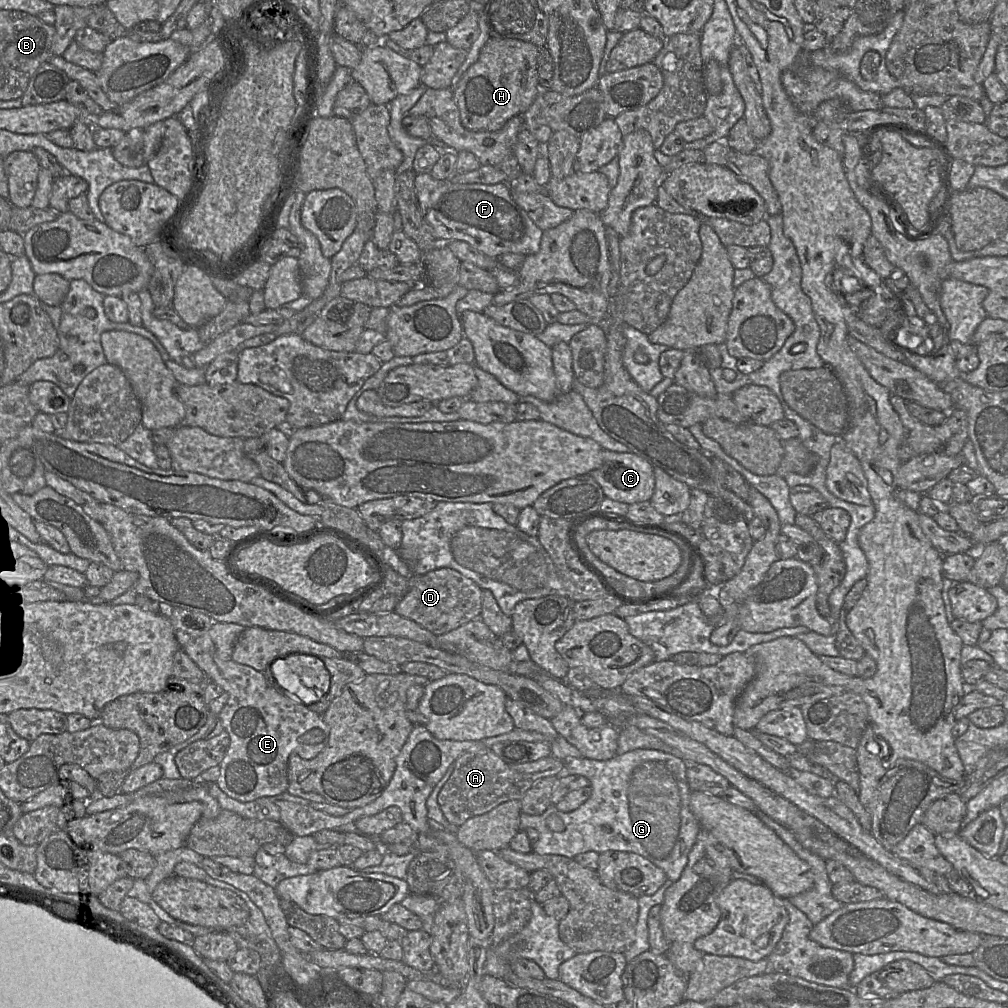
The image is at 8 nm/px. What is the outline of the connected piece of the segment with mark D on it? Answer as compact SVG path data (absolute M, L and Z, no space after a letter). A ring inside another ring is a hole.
M439 568L422 576L407 578L408 591L394 611L438 636L480 617L482 589L471 579L451 568Z

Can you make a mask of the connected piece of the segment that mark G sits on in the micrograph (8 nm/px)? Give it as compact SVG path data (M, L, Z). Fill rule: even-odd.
M634 749L604 761L566 757L564 762L564 770L560 776L586 777L590 782L591 795L585 803L571 812L561 812L556 805L551 804L540 815L521 813L519 829L525 831L533 828L539 834L531 852L568 858L588 851L599 854L606 851L632 852L661 868L668 878L655 894L637 898L639 915L635 940L624 952L628 963L650 950L650 909L661 905L666 890L680 879L700 831L700 824L690 809L692 791L686 777L689 764L680 757L656 749ZM550 815L557 815L562 820L565 826L562 832L554 832L547 826L546 819Z

